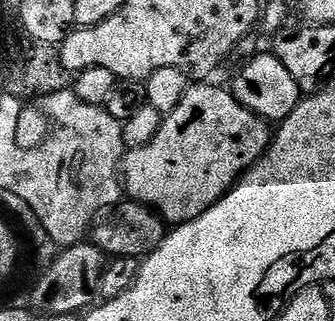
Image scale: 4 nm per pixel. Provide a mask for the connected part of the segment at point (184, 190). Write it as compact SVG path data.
M189 85L182 104L163 115L154 140L124 156L122 186L127 197L149 206L168 224L189 222L206 212L268 151L269 123L238 104L231 89L208 85Z

